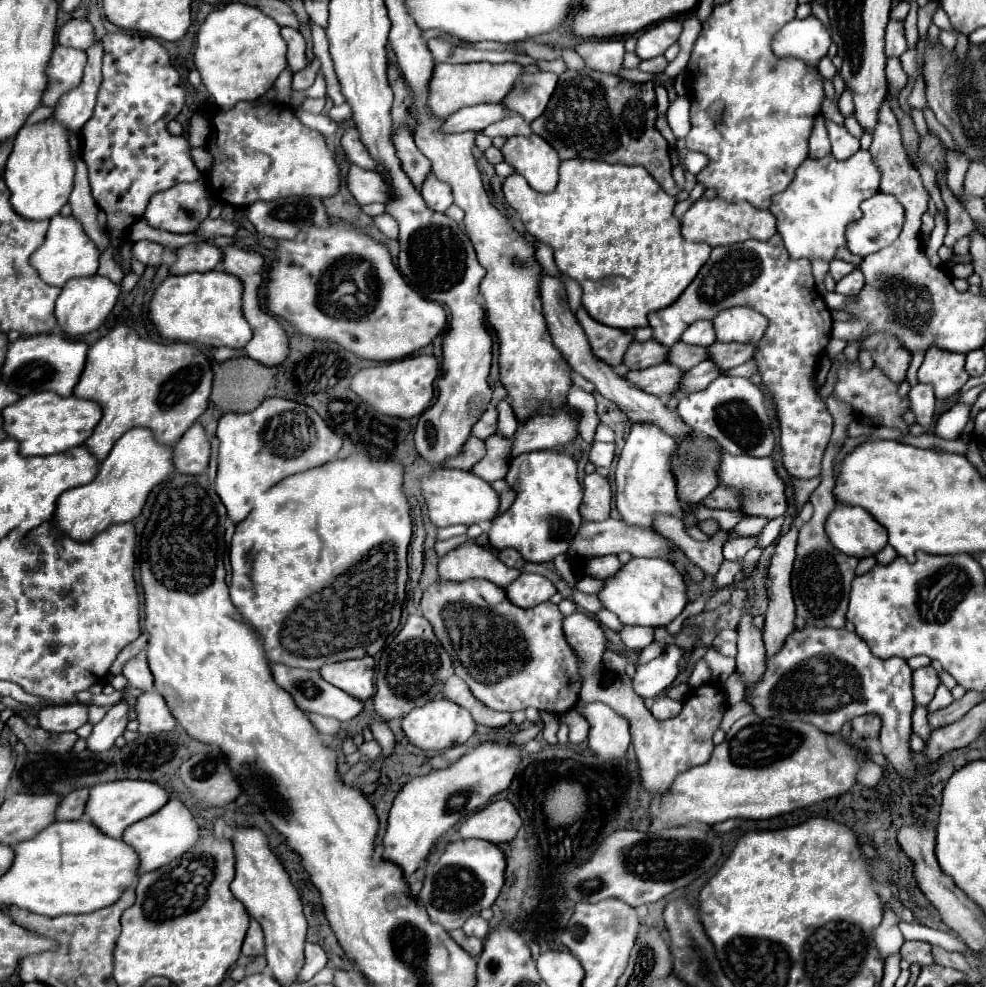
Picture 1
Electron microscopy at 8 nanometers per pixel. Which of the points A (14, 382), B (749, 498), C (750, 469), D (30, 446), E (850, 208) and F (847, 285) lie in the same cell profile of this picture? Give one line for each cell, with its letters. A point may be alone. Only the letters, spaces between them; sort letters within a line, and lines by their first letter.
A
B C
D
E
F

